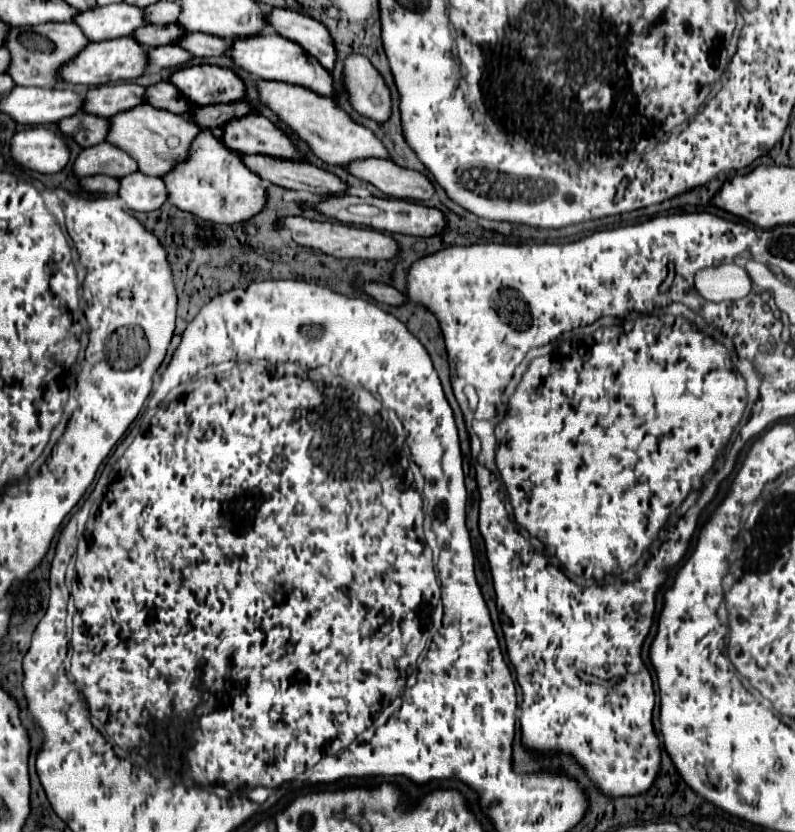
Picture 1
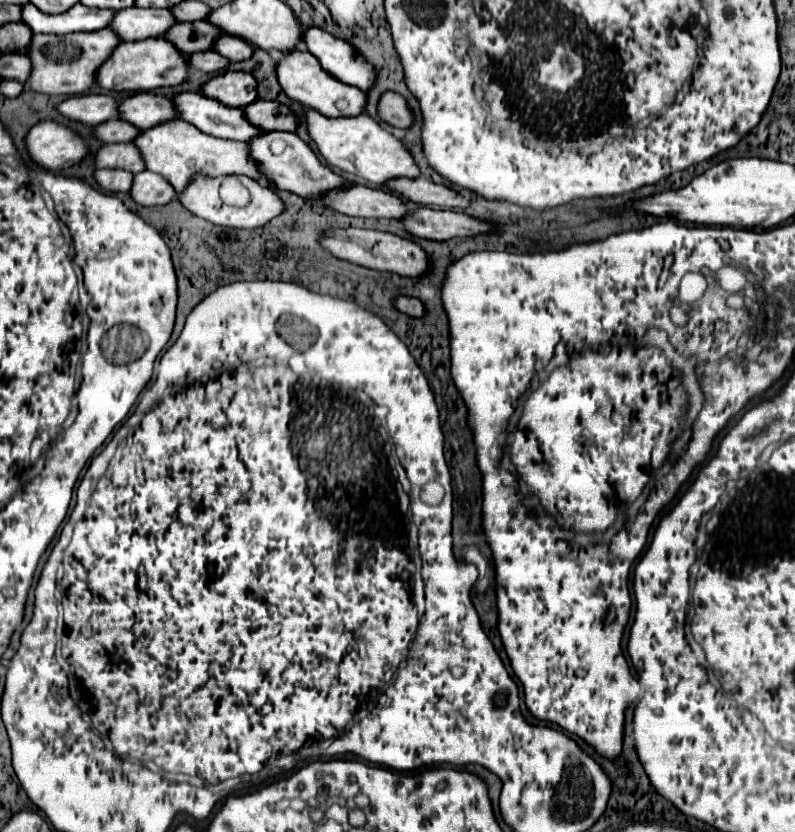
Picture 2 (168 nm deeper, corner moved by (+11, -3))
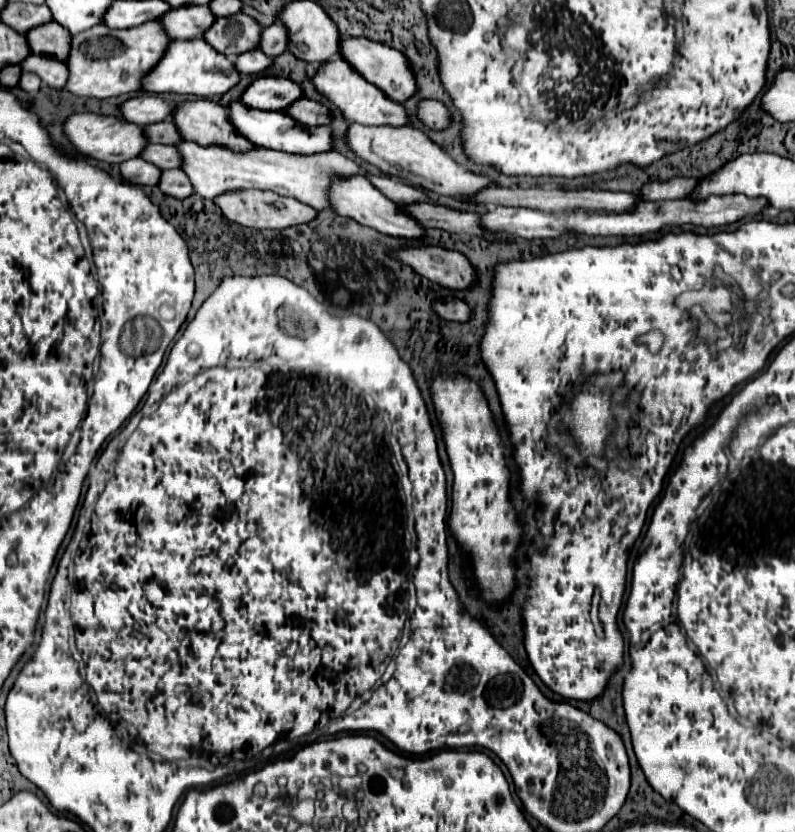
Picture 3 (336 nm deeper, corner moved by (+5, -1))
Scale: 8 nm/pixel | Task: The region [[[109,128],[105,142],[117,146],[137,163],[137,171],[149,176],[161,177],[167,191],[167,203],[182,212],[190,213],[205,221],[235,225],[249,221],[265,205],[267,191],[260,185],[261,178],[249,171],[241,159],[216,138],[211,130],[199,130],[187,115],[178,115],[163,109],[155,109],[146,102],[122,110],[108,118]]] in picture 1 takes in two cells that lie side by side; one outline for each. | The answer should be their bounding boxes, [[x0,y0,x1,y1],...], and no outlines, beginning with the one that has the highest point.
[[105,102,199,177],[161,129,267,226]]

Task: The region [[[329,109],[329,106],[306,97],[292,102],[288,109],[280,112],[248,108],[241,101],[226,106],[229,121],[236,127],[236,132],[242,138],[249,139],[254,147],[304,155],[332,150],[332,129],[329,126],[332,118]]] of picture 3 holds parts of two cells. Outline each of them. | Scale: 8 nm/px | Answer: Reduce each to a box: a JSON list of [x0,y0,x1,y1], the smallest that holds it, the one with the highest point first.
[[284,97,332,127],[226,102,332,155]]

